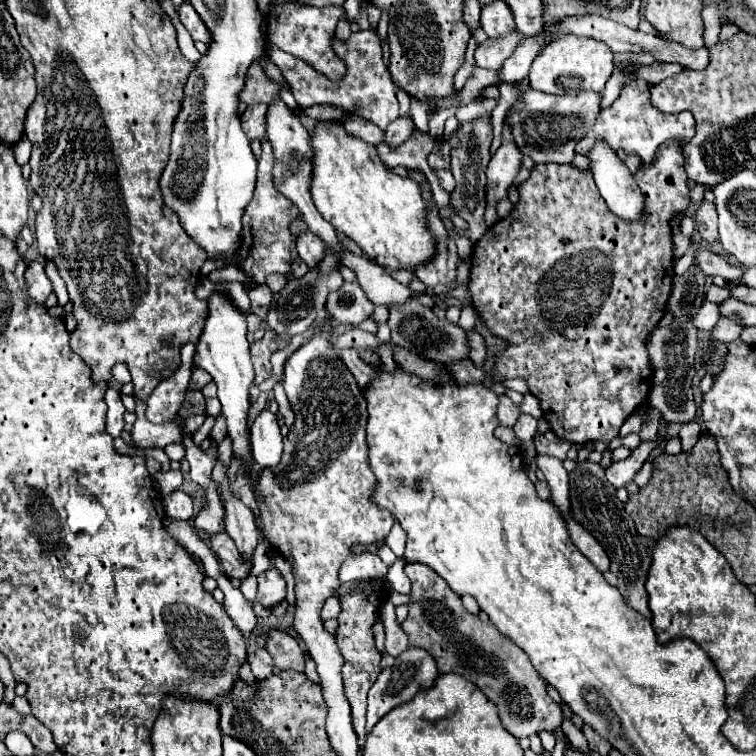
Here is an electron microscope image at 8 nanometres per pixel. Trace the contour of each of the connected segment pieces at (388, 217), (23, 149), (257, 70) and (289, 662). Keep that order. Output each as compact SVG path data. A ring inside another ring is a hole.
M317 122L313 150L313 202L337 232L351 238L383 268L415 272L435 258L437 244L427 228L427 208L421 188L413 180L393 174L377 158L375 146L349 136L341 122Z
M23 136L15 146L13 146L13 152L15 152L15 158L21 166L25 166L29 162L29 154L31 154L31 142Z
M255 60L249 70L247 70L247 82L245 82L245 90L241 92L241 102L245 104L257 104L257 102L273 102L275 98L279 98L281 86L277 82L273 82L261 68L261 64Z
M273 630L267 642L269 654L275 660L275 666L279 670L295 670L295 672L303 672L305 668L305 656L303 650L299 648L297 640L293 636L289 636L287 632L279 632Z

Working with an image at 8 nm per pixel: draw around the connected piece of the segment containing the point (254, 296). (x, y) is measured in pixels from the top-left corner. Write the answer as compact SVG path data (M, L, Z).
M267 284L263 286L257 286L249 292L249 298L251 298L251 312L257 314L261 320L265 320L265 314L271 306L271 300L273 300L273 292L267 288Z

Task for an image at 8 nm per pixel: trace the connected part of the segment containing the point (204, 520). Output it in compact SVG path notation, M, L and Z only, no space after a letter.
M215 488L207 490L207 508L203 508L201 514L195 518L195 526L197 530L205 530L207 534L223 530L223 508L219 504Z

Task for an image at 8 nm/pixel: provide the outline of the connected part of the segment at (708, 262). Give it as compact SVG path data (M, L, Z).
M697 250L693 266L701 268L703 274L709 274L709 276L719 274L725 280L737 280L741 276L741 268L727 264L721 256L717 256L717 254L709 252L709 250Z

